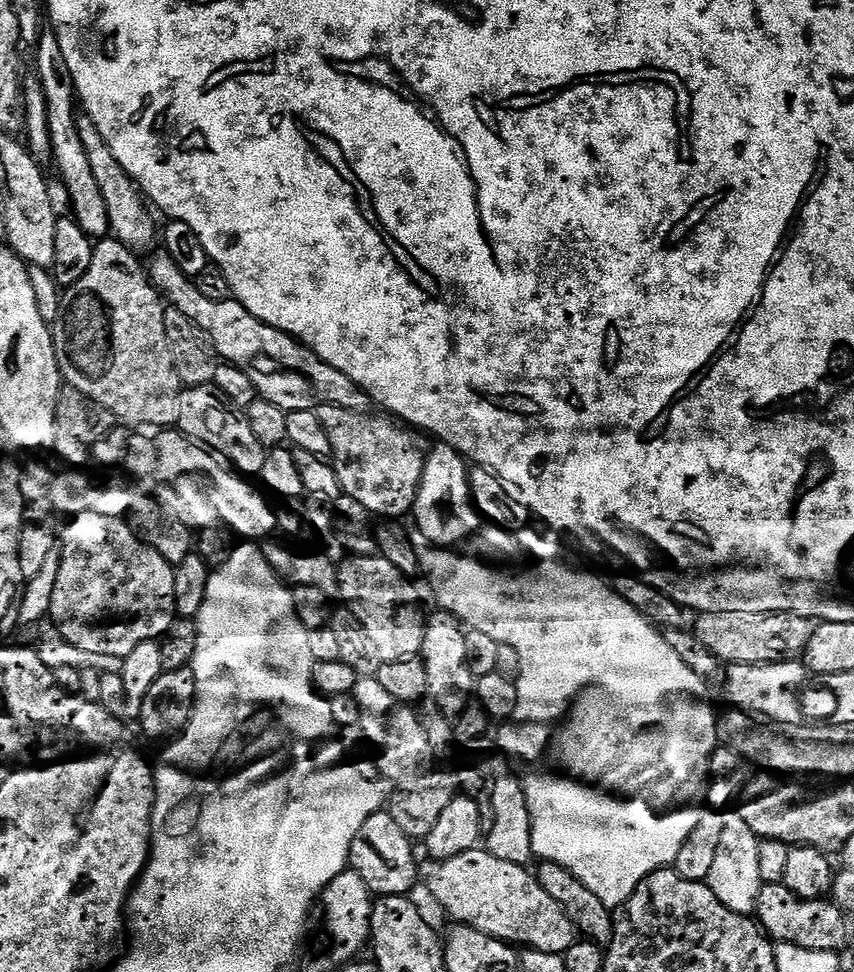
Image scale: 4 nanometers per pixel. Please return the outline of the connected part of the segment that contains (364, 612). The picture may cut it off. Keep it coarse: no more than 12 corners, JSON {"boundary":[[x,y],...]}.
{"boundary":[[382,555],[340,560],[339,599],[386,660],[420,656],[420,592]]}

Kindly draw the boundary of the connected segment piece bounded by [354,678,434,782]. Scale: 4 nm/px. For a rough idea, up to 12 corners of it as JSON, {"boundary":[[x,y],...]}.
{"boundary":[[374,678],[356,681],[364,739],[385,781],[434,757],[415,711]]}

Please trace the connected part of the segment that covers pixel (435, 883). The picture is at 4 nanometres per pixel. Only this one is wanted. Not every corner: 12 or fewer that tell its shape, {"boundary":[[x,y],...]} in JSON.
{"boundary":[[487,850],[428,862],[455,923],[538,952],[578,933],[525,865]]}

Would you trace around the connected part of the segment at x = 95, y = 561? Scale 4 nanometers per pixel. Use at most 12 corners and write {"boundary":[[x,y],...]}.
{"boundary":[[127,519],[63,525],[48,616],[91,656],[178,619],[175,567]]}

